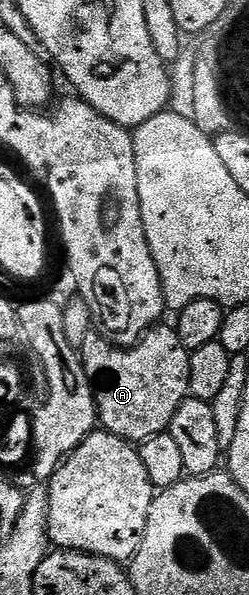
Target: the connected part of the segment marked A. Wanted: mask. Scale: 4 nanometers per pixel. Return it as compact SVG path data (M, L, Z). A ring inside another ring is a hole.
M163 325L152 326L134 346L126 348L115 345L98 332L89 332L85 336L82 348L78 350L80 358L83 359L87 379L95 389L95 406L99 409L98 425L113 436L124 438L132 444L168 433L177 408L181 408L181 404L191 392L189 388L191 351L185 348L185 344L181 344L174 325Z

